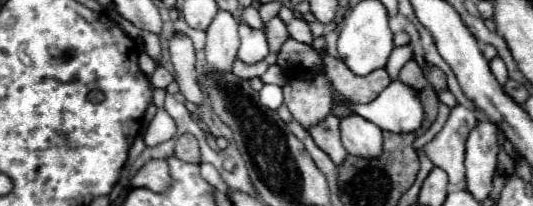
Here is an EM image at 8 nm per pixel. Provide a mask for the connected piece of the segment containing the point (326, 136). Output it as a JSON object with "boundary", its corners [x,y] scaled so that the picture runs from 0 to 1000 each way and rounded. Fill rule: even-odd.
{"boundary":[[[617,558],[606,587],[598,587],[595,607],[580,617],[580,646],[583,646],[587,684],[625,772],[629,801],[644,791],[644,772],[651,762],[651,733],[647,733],[647,714],[640,694],[636,578],[629,558]]]}

